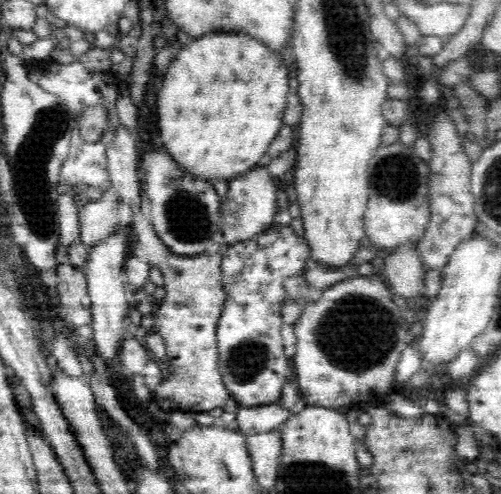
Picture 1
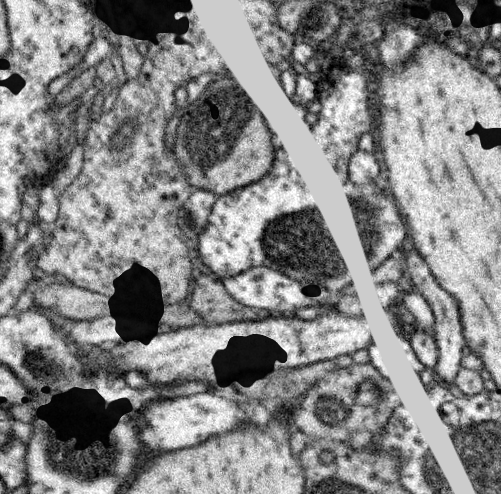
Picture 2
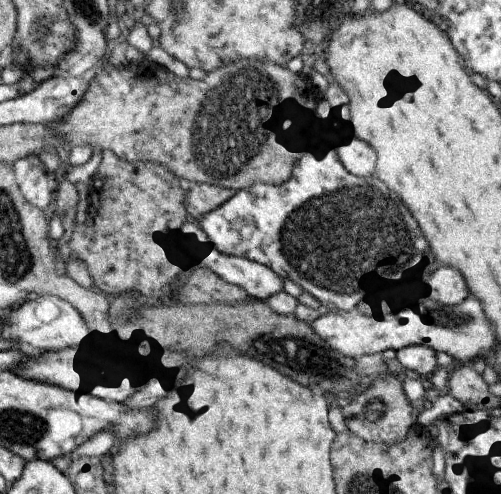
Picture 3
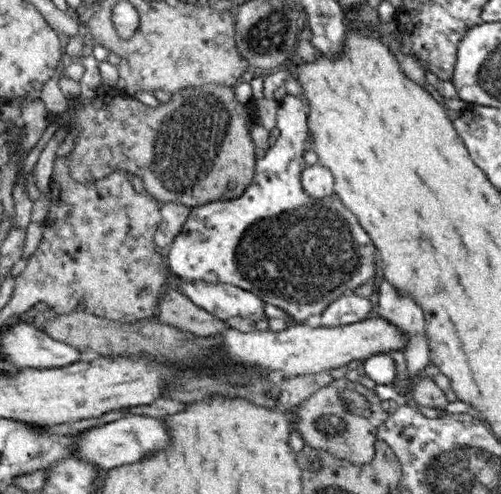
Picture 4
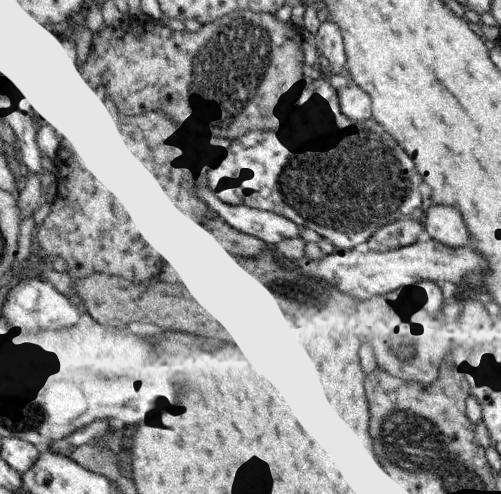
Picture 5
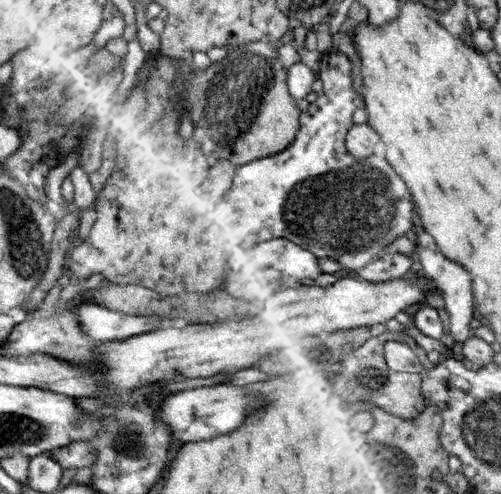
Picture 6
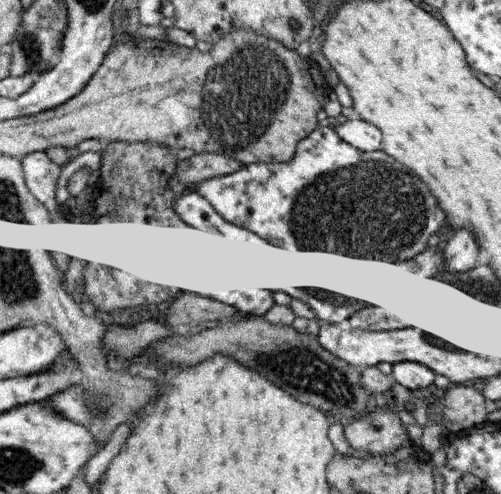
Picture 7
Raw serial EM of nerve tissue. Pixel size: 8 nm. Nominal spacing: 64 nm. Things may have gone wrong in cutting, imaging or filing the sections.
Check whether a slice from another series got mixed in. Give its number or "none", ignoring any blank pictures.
1

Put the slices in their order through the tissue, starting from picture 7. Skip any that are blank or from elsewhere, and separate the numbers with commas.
7, 3, 5, 4, 6, 2

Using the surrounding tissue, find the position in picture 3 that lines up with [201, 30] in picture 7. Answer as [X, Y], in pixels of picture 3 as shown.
[193, 59]

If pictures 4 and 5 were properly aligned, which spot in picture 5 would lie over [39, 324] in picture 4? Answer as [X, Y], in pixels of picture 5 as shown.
[55, 283]

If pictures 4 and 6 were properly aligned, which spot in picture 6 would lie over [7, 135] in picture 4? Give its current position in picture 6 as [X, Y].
[69, 108]

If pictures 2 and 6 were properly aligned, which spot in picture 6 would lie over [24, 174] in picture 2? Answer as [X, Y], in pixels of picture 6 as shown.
[55, 169]

